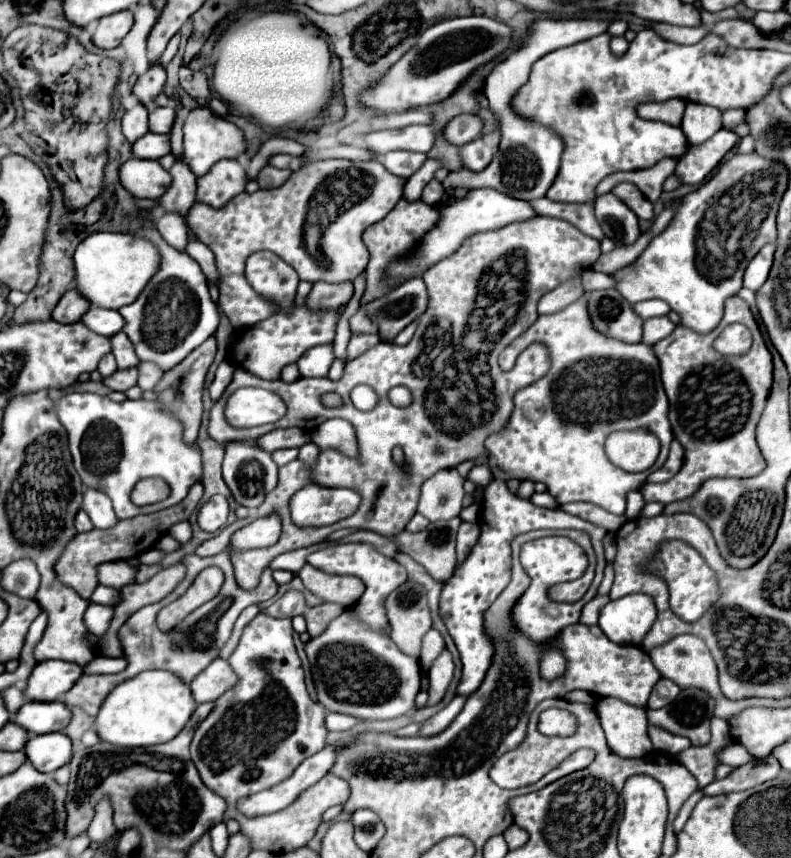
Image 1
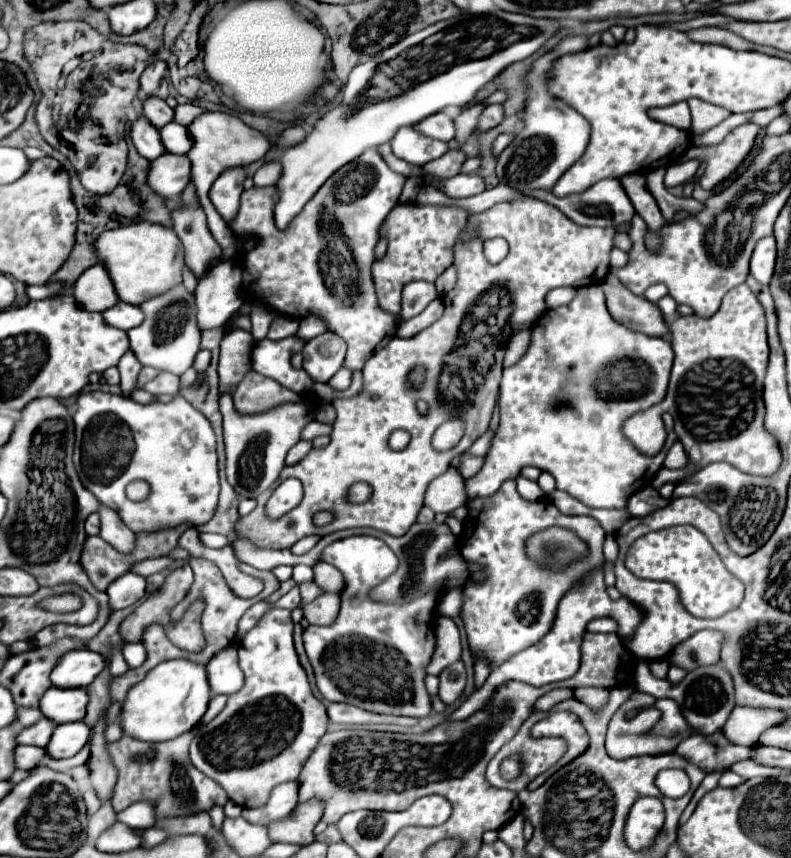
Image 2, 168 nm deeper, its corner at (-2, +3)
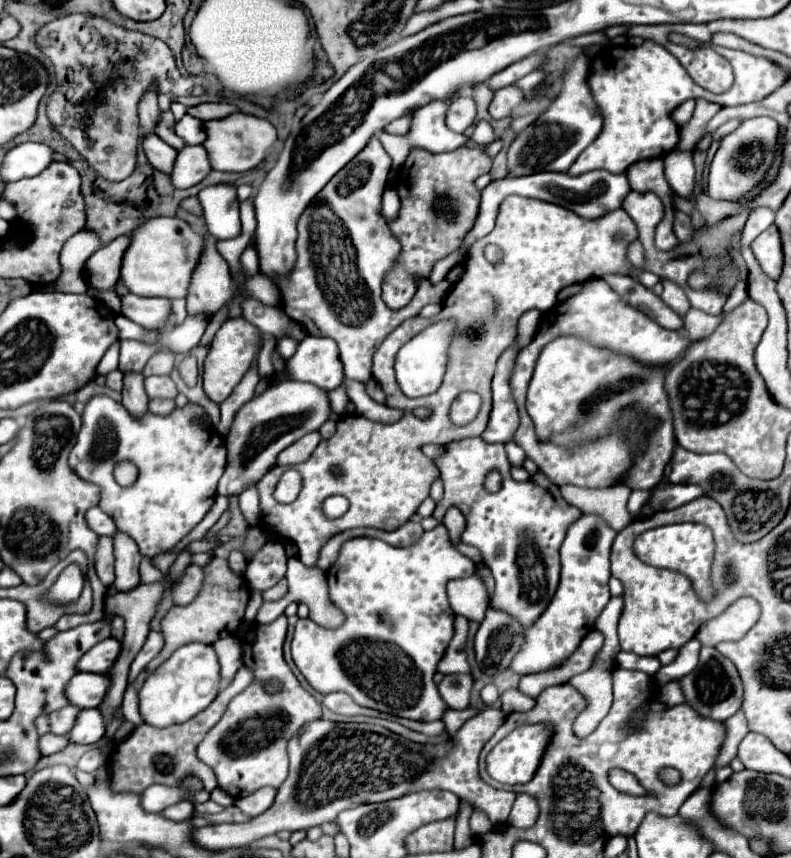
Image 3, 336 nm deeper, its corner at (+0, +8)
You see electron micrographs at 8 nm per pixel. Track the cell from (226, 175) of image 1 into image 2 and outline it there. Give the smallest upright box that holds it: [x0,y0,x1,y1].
[208,168,244,224]

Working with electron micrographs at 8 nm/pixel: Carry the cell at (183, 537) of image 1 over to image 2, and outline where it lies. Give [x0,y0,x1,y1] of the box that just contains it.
[200,534,228,548]

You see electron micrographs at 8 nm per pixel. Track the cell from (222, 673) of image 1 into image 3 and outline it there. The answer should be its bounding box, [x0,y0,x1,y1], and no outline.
[214,637,242,683]

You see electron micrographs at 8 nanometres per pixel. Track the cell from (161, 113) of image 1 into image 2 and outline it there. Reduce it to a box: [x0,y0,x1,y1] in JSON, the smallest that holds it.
[174,104,206,126]

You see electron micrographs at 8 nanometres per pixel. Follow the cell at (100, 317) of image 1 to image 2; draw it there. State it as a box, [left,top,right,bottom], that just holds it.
[104,302,144,330]

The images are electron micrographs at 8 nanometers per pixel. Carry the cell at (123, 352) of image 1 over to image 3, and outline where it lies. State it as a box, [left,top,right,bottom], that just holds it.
[122,371,148,417]

